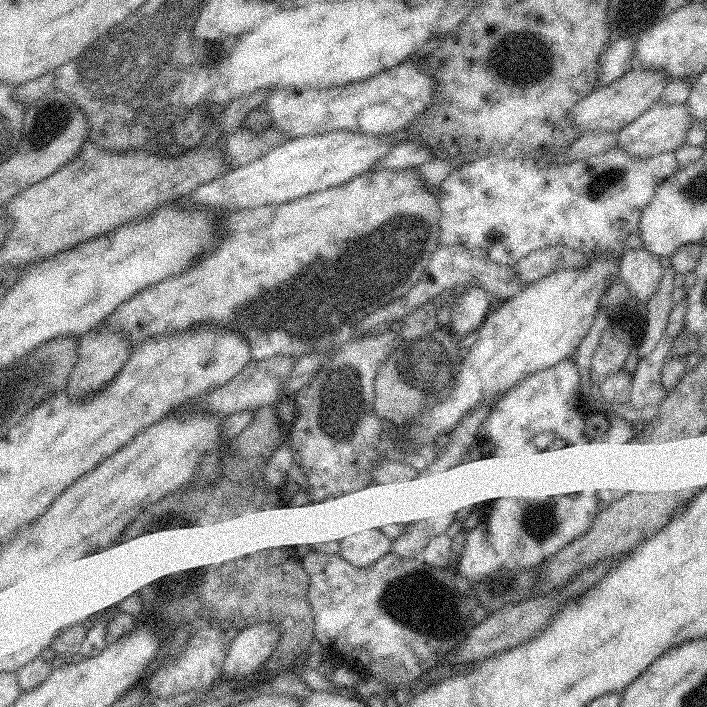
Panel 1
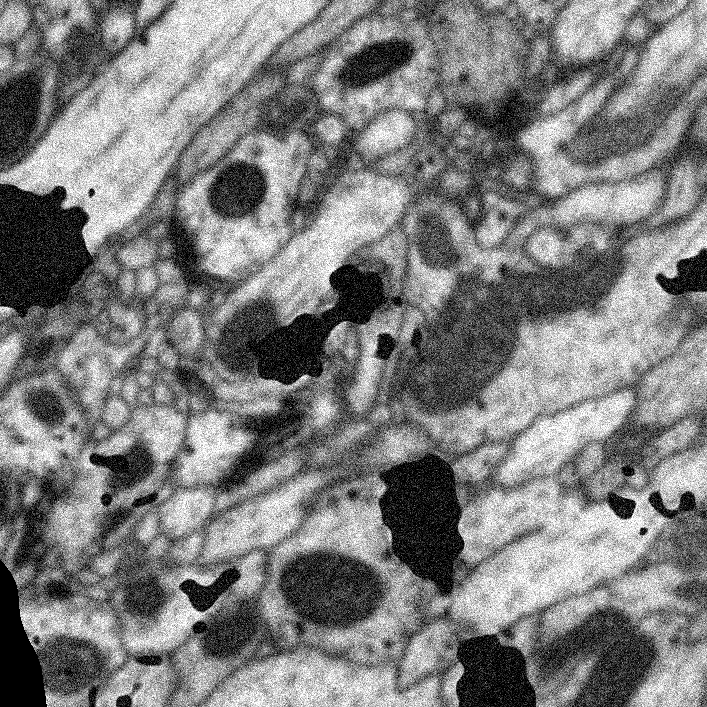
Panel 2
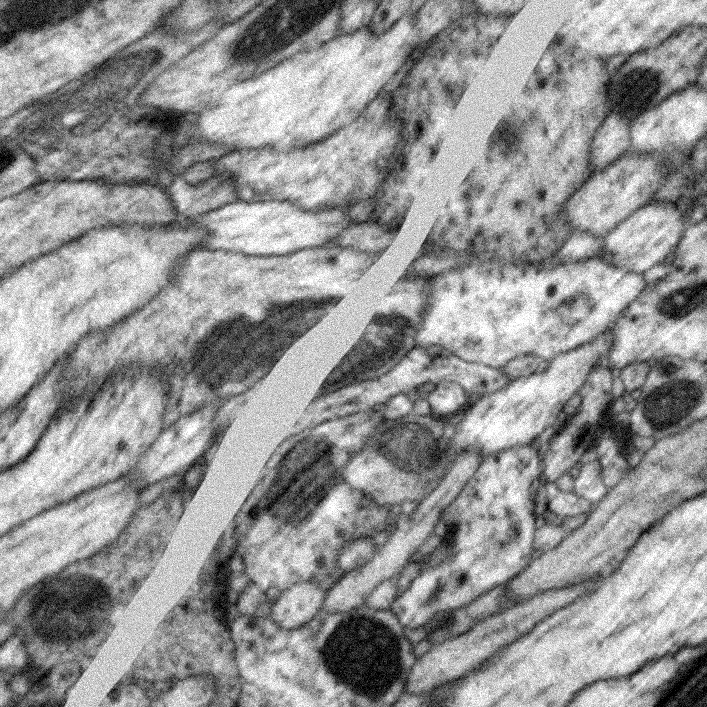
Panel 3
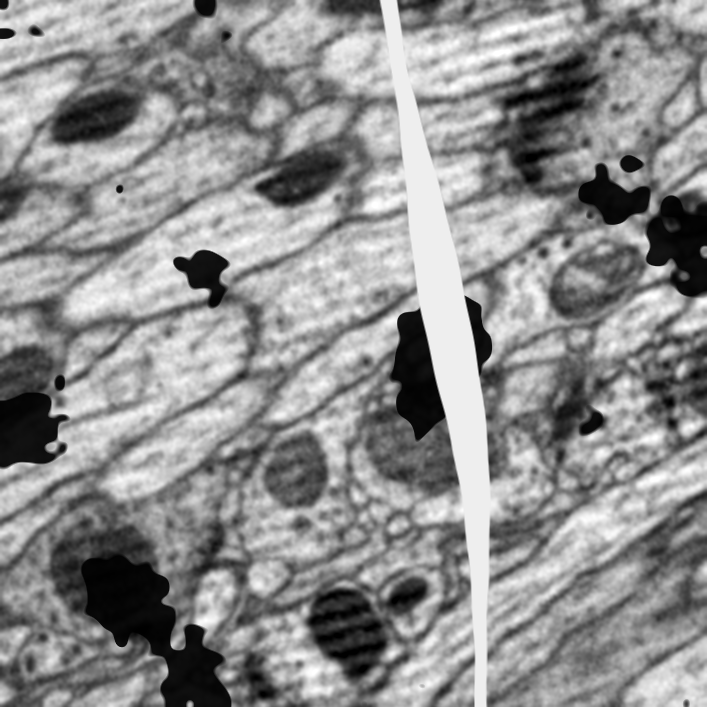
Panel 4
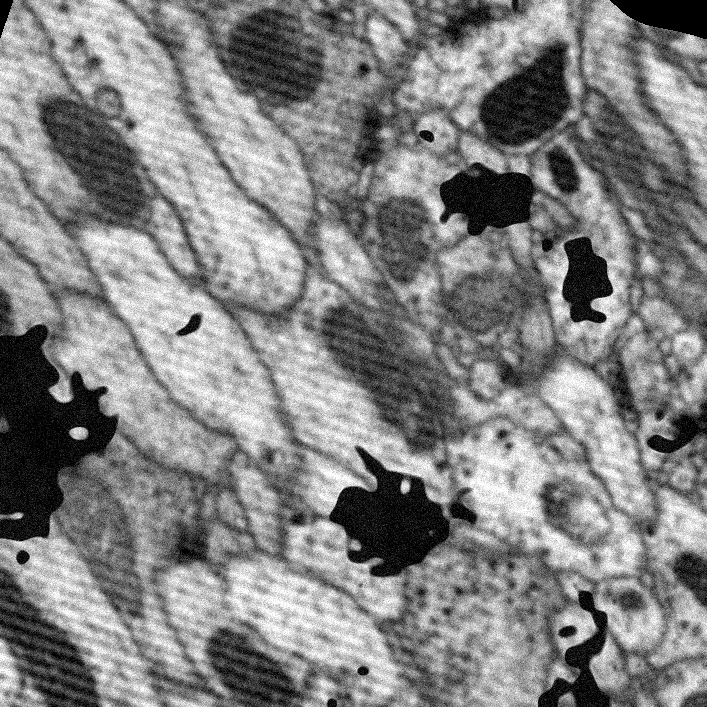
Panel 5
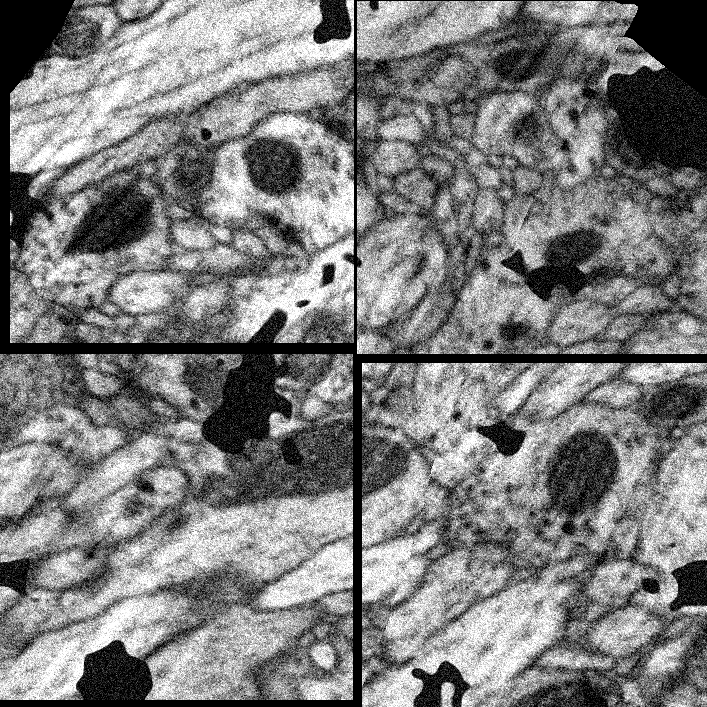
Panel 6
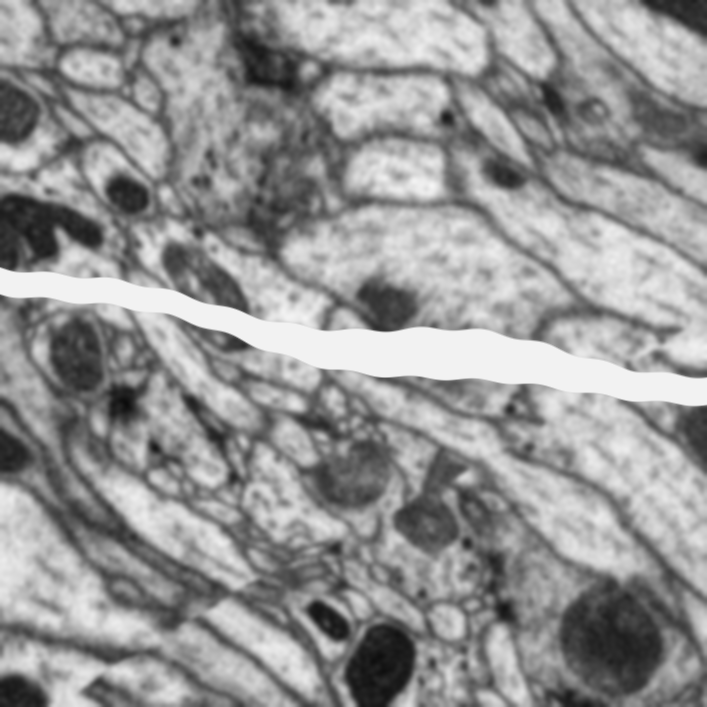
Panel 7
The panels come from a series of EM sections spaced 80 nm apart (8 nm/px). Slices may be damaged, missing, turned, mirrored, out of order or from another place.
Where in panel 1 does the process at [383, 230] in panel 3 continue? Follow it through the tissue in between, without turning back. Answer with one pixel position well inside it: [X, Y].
[408, 155]

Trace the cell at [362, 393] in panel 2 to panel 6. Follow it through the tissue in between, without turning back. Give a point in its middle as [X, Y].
[339, 385]

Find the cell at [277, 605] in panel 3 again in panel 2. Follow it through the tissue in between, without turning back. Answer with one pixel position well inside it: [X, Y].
[392, 128]

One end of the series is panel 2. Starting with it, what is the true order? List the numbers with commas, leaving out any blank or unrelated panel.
2, 6, 1, 3, 5, 7, 4

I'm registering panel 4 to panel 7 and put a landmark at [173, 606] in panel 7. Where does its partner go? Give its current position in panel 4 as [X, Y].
[619, 597]

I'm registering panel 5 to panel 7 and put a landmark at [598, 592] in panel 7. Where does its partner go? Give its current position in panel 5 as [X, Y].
[274, 107]

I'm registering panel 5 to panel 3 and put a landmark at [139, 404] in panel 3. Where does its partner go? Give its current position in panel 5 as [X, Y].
[270, 267]

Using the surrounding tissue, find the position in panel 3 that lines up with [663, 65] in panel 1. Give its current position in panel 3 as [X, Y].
[646, 166]

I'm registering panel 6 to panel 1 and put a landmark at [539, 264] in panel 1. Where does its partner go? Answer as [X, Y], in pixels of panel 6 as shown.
[435, 307]

